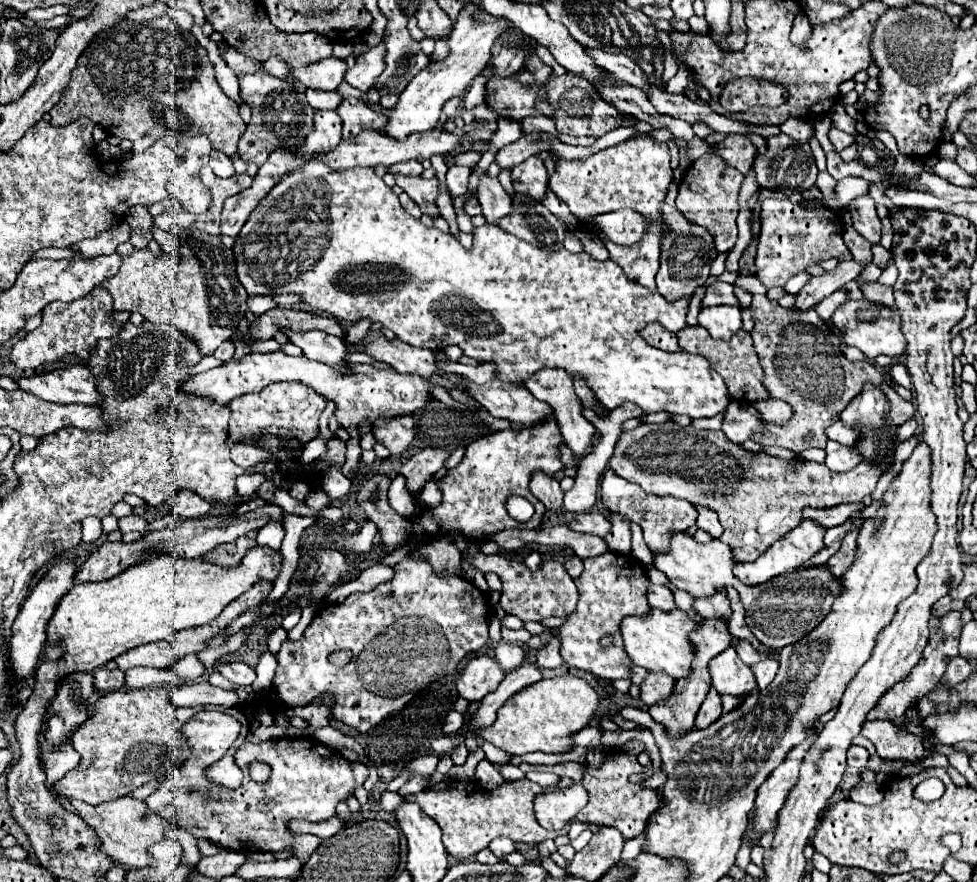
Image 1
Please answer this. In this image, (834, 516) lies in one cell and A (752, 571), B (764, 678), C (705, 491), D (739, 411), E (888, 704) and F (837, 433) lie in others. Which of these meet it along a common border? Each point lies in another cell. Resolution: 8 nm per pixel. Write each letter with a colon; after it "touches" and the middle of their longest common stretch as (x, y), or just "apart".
A: touches (814, 523)
B: apart
C: touches (827, 507)
D: apart
E: apart
F: apart

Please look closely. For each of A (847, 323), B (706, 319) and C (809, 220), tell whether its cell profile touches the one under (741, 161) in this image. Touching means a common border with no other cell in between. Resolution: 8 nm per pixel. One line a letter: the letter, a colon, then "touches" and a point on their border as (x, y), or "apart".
A: apart
B: apart
C: apart

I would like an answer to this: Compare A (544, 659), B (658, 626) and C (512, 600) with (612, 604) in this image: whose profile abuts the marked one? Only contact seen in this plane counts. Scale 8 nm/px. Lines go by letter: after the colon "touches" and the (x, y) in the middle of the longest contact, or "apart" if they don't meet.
A: touches (558, 648)
B: touches (621, 634)
C: touches (577, 598)

